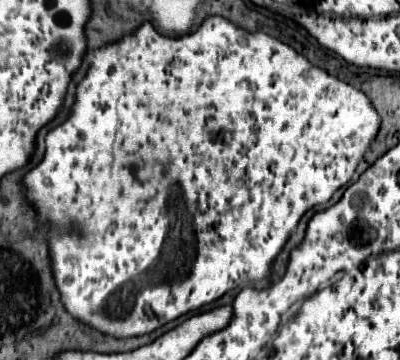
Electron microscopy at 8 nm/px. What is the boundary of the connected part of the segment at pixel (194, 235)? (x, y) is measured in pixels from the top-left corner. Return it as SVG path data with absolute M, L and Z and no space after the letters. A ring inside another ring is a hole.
M209 16L195 32L183 38L161 36L153 28L153 24L145 22L135 34L125 36L121 42L95 52L89 72L77 88L73 114L67 122L63 122L47 134L45 158L23 178L27 200L35 204L41 220L49 220L53 224L49 232L51 264L67 312L105 334L129 338L149 334L155 328L167 324L169 318L179 318L191 310L211 304L213 300L221 298L225 292L237 288L239 284L251 282L255 278L265 278L271 270L273 260L289 240L291 230L295 230L301 216L315 204L325 204L335 190L339 190L343 184L351 180L357 164L361 162L365 150L371 146L377 130L379 114L373 110L369 98L361 90L338 78L331 78L321 68L311 66L301 54L287 48L277 38L271 38L261 32L249 34L221 16ZM67 220L79 222L83 228L83 236L63 236L69 228Z

